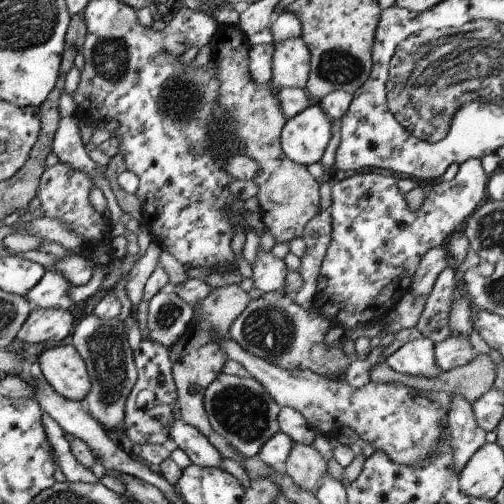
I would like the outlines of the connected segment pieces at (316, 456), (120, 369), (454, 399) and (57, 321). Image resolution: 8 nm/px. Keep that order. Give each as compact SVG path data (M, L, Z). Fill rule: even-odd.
M295 442L283 469L294 484L302 490L316 494L320 479L327 474L327 462L312 445Z
M91 313L75 326L72 332L72 345L85 359L87 374L90 377L90 390L83 398L92 415L104 430L124 430L128 395L137 381L137 368L133 348L128 344L125 323L118 317L106 320Z
M458 393L451 395L451 405L447 415L453 447L453 468L460 473L470 458L487 442L485 439L487 432L478 426L472 405L465 396Z
M34 308L20 327L17 337L28 344L47 344L54 347L74 328L74 317L64 309Z

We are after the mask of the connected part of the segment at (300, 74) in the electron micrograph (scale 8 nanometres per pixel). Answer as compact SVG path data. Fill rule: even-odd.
M300 34L274 43L273 77L269 85L274 91L284 87L306 88L311 72L311 52Z

